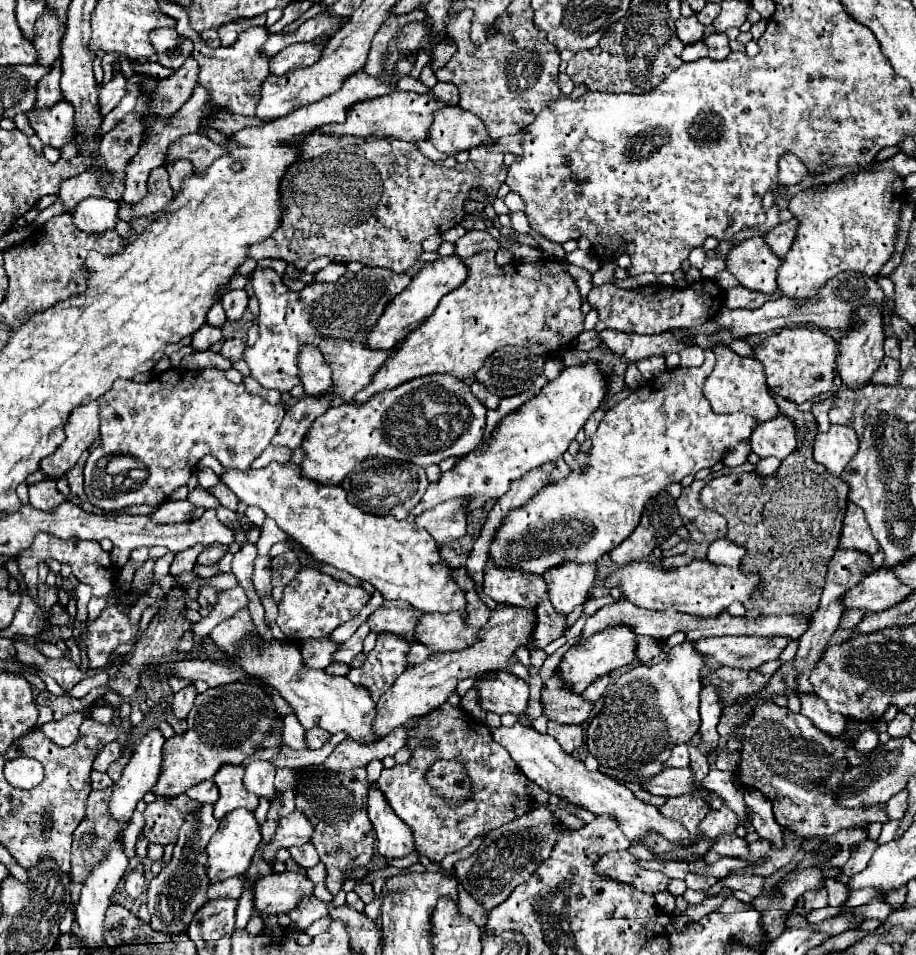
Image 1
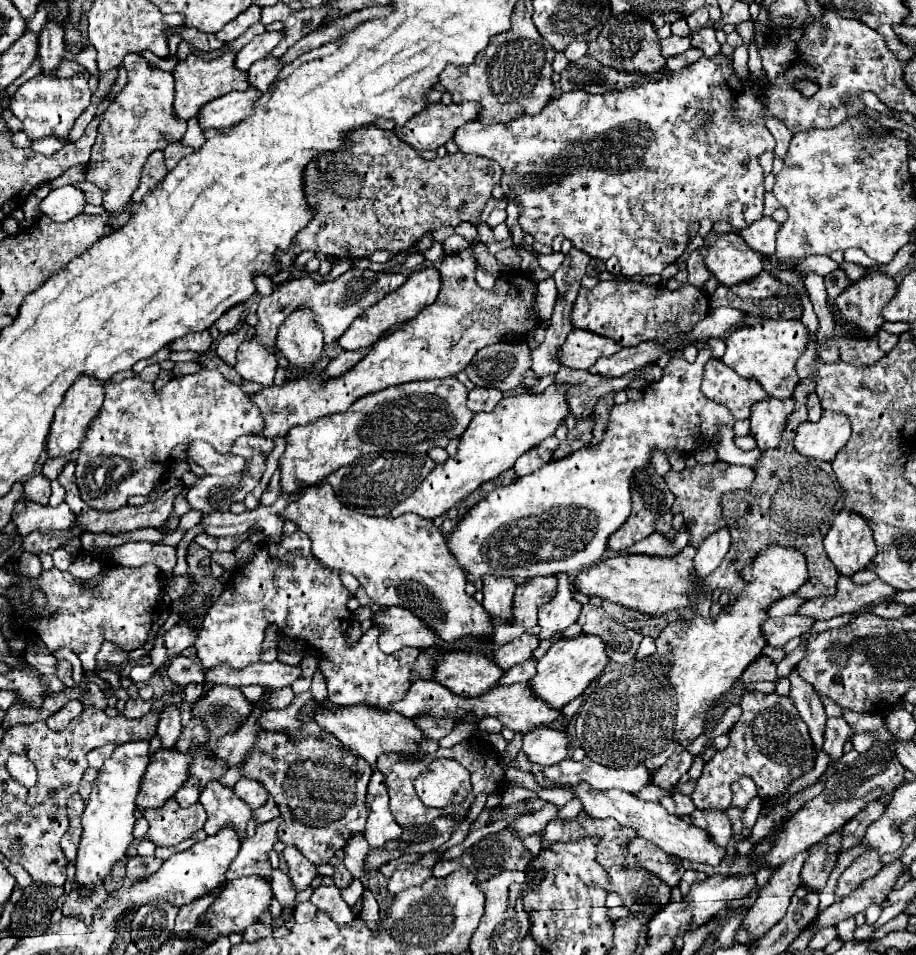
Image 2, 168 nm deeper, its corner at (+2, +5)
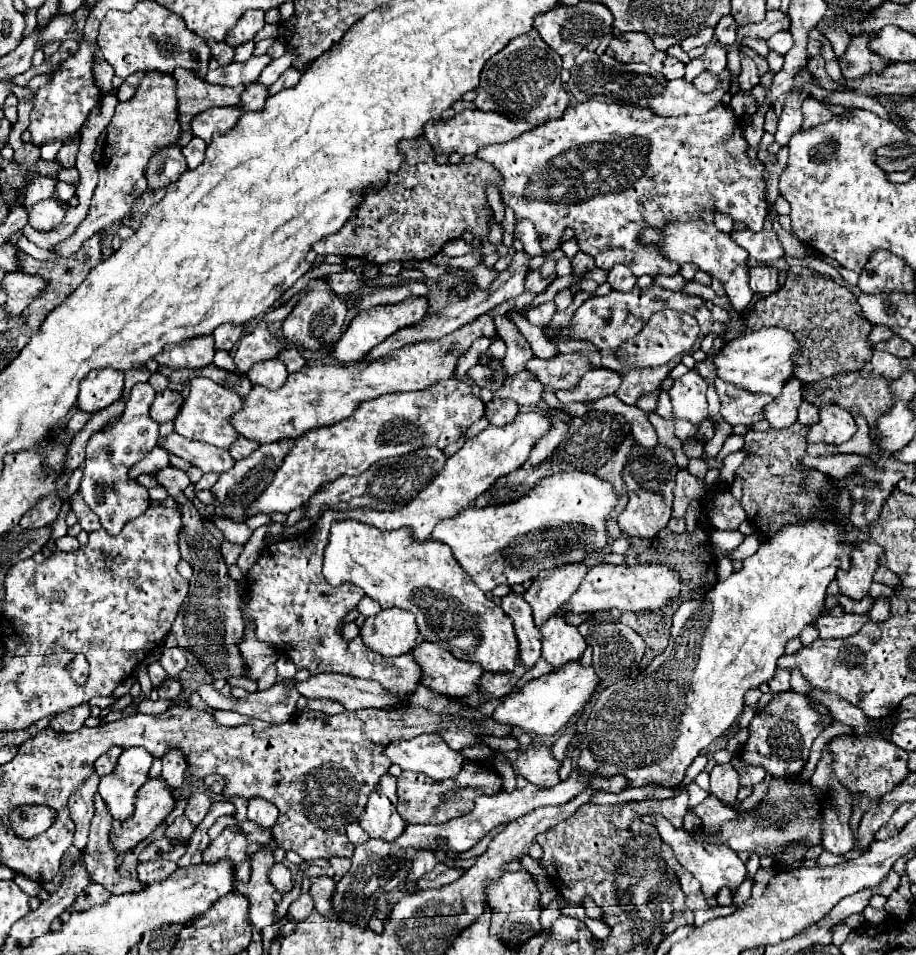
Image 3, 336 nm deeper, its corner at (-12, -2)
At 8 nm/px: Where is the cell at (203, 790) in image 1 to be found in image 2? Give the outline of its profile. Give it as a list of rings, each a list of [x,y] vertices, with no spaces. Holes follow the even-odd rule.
[[[186,780],[186,782],[182,784],[182,788],[174,794],[174,798],[180,802],[180,806],[182,806],[182,808],[188,808],[188,806],[196,804],[196,802],[198,802],[198,798],[200,798],[198,782],[196,782],[196,780]]]

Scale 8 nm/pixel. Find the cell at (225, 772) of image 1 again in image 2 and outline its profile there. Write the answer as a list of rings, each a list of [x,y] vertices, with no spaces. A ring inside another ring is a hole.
[[[210,782],[202,790],[200,804],[208,814],[208,820],[204,824],[204,832],[208,836],[216,834],[220,828],[234,828],[240,836],[240,842],[244,842],[250,808],[238,796],[234,796],[232,788],[226,788],[218,782]]]

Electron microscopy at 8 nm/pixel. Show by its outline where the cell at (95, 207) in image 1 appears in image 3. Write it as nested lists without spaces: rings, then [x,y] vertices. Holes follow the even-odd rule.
[[[44,199],[38,201],[28,211],[28,223],[38,231],[48,231],[52,227],[58,227],[66,217],[66,207],[62,207],[56,199]]]

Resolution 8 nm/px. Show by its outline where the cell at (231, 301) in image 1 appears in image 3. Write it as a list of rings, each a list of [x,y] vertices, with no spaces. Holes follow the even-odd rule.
[[[222,325],[214,329],[214,341],[216,341],[216,349],[226,349],[232,351],[236,347],[236,343],[240,341],[240,337],[244,335],[246,327],[230,327],[230,325]]]

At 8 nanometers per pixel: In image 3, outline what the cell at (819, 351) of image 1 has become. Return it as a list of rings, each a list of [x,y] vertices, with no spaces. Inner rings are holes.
[[[768,327],[760,331],[748,331],[746,335],[740,335],[726,343],[722,351],[716,357],[718,377],[724,381],[730,381],[738,387],[744,387],[752,393],[768,393],[772,397],[778,397],[788,383],[790,377],[794,377],[794,355],[802,353],[802,343],[790,331],[782,327]]]

